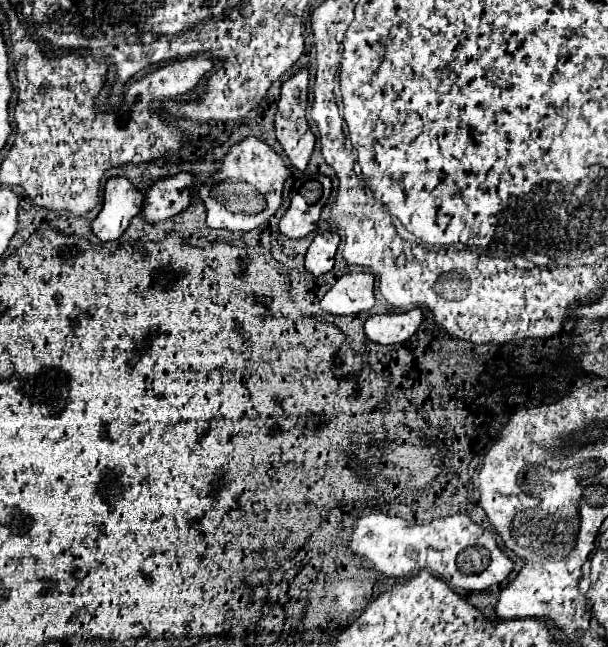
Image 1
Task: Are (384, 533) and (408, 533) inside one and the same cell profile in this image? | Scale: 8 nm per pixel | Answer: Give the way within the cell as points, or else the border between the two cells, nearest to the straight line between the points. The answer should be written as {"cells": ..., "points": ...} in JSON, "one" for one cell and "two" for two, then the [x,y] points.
{"cells":"one","points":[[396,535]]}

